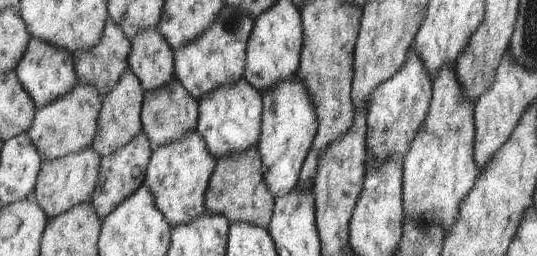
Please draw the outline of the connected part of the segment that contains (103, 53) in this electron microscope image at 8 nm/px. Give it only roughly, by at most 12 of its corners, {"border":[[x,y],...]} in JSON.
{"border":[[109,17],[101,44],[74,54],[78,82],[107,96],[130,69],[132,41]]}

